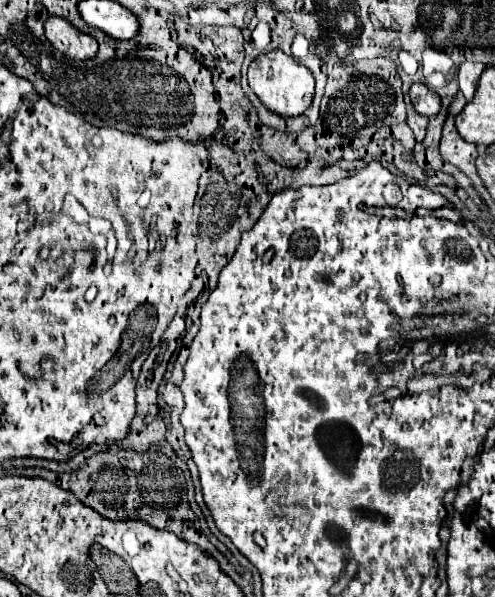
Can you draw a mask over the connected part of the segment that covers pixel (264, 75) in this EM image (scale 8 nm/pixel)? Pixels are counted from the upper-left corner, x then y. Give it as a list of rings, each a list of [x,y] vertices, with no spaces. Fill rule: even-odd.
[[[272,50],[266,54],[260,54],[256,60],[252,60],[248,68],[248,84],[256,92],[256,96],[276,114],[288,118],[288,116],[300,116],[314,98],[314,76],[312,72],[298,64],[292,56],[284,54],[282,50]]]

